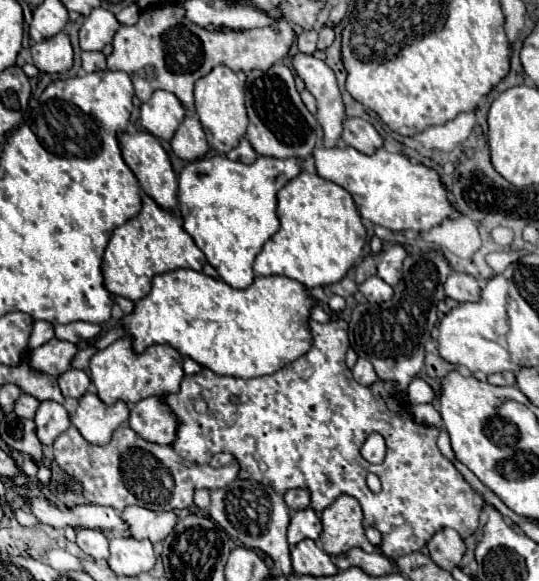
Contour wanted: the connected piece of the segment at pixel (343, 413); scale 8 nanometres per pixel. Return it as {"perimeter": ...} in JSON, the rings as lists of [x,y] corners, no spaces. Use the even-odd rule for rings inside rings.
{"perimeter":[[[309,320],[307,324],[311,328],[311,350],[285,364],[271,376],[241,380],[219,376],[209,368],[201,368],[197,374],[185,376],[181,390],[163,398],[163,402],[177,416],[179,424],[171,448],[183,460],[197,464],[207,464],[211,454],[231,452],[239,466],[247,470],[255,482],[271,486],[277,494],[285,494],[291,488],[309,490],[311,508],[315,512],[325,510],[339,494],[353,496],[361,504],[365,524],[375,526],[381,532],[381,552],[391,560],[421,550],[429,538],[433,538],[433,534],[443,528],[453,528],[461,538],[475,534],[479,528],[479,510],[483,506],[483,498],[439,452],[439,428],[415,422],[413,414],[401,406],[395,392],[395,382],[377,380],[373,386],[361,386],[353,380],[351,370],[345,366],[345,352],[349,348],[347,322],[337,320],[319,324]],[[309,368],[313,368],[311,376],[305,374]],[[199,400],[207,404],[207,412],[203,414],[195,410],[195,402]],[[371,432],[379,432],[387,442],[387,456],[377,466],[369,464],[359,452]],[[369,472],[375,472],[381,478],[379,494],[373,494],[365,484],[365,476]]]}

